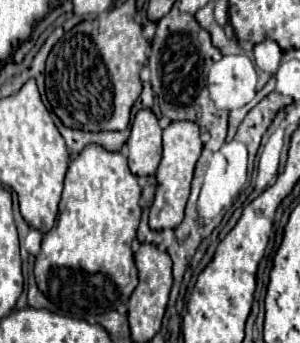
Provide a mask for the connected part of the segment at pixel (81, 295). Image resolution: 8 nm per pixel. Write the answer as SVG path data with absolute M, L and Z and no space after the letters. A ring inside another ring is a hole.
M88 145L70 161L58 221L44 235L34 263L38 289L60 313L88 319L128 303L128 297L138 285L130 245L136 239L142 215L138 205L140 191L138 177L130 173L128 159L122 153Z

